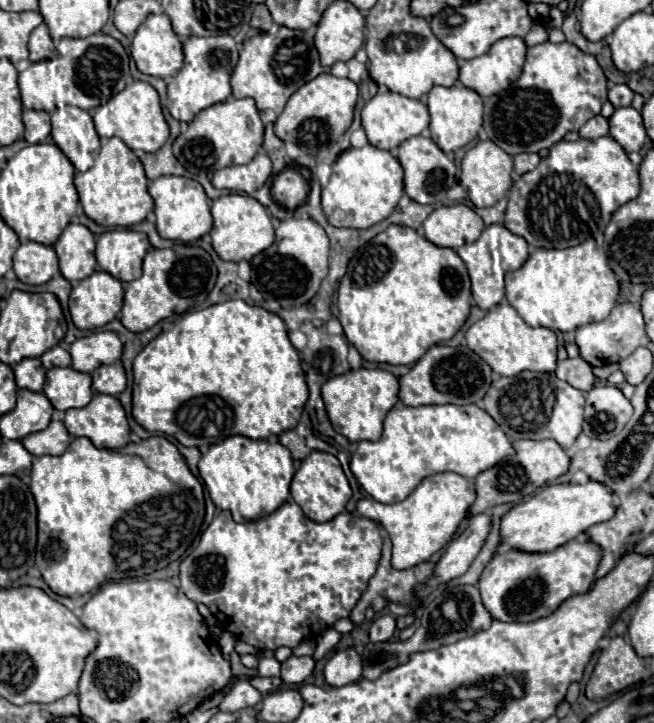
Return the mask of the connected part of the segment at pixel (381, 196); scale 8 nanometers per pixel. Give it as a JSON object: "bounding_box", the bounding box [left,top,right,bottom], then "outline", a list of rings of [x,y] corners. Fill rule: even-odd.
{"bounding_box":[322,144,404,228],"outline":[[[366,144],[362,148],[348,148],[334,162],[330,182],[322,188],[322,208],[324,208],[326,216],[328,216],[328,222],[332,226],[338,226],[338,228],[370,228],[376,222],[388,218],[392,214],[392,210],[396,208],[398,200],[404,194],[402,178],[404,178],[402,166],[388,150],[374,148],[372,144]]]}

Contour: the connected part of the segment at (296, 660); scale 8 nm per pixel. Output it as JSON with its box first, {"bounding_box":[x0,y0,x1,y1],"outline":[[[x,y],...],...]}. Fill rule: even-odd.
{"bounding_box":[280,656,314,684],"outline":[[[290,656],[286,662],[282,662],[282,674],[280,678],[286,684],[302,684],[314,670],[314,658],[312,656]]]}

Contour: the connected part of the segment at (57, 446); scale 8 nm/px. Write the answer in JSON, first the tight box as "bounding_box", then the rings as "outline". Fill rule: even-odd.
{"bounding_box":[22,420,72,456],"outline":[[[52,420],[46,430],[34,432],[34,434],[30,434],[30,436],[26,436],[22,440],[24,448],[32,456],[44,456],[44,454],[60,456],[62,452],[66,452],[66,448],[70,446],[70,442],[72,442],[72,436],[64,428],[64,424],[56,422],[56,420]]]}

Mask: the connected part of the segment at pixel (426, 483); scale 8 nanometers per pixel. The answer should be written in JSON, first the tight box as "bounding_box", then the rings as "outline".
{"bounding_box":[356,472,476,570],"outline":[[[442,472],[434,476],[426,476],[420,486],[402,502],[382,504],[372,498],[358,500],[356,512],[364,518],[370,518],[384,526],[392,540],[392,566],[398,570],[412,568],[420,562],[428,562],[438,550],[442,550],[458,530],[460,522],[466,518],[468,506],[476,500],[474,482],[454,474]]]}

